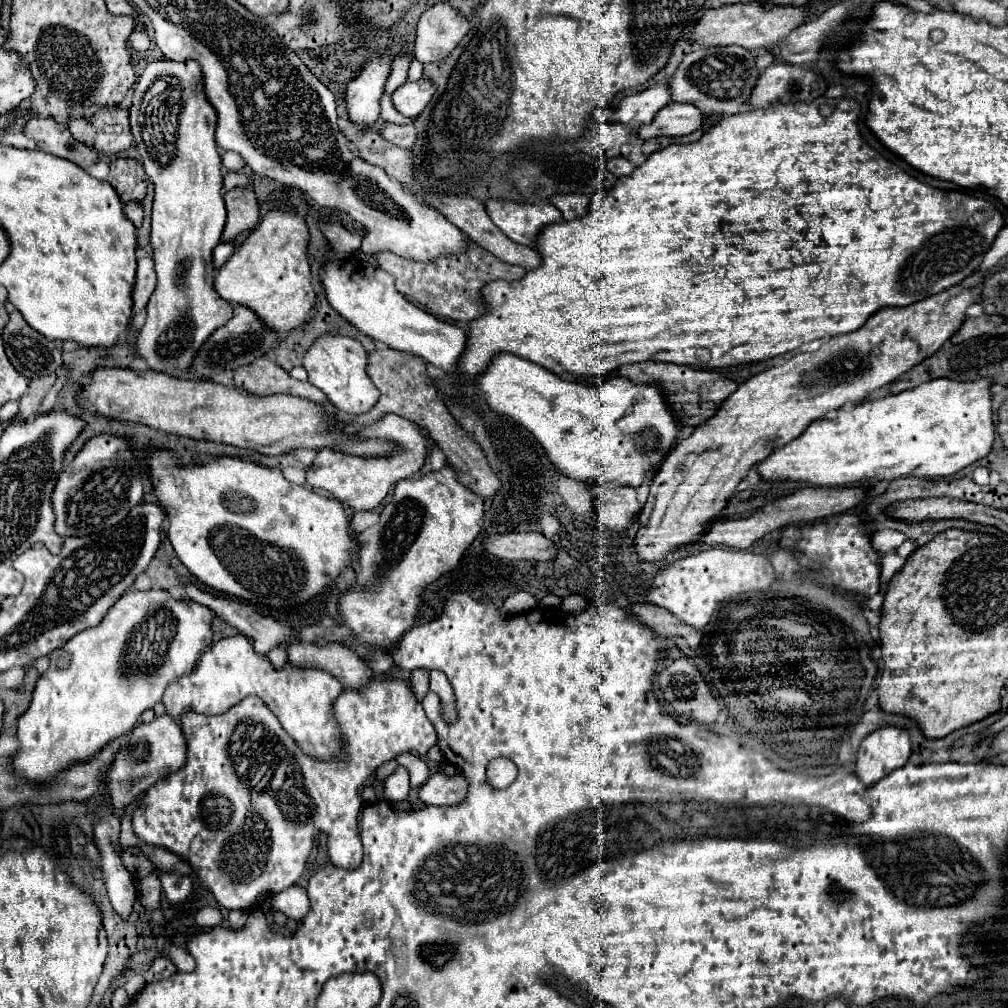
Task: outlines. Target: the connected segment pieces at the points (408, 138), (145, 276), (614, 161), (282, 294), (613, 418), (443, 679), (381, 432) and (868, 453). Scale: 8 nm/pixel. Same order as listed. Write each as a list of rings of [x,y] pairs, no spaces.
[[[385,124],[381,134],[389,142],[393,142],[395,146],[401,146],[401,148],[407,148],[407,150],[413,148],[417,138],[419,138],[415,126],[397,126],[397,124]]]
[[[141,258],[137,262],[137,274],[135,274],[135,286],[133,286],[133,316],[141,312],[147,306],[149,296],[153,294],[157,284],[157,276],[153,270],[153,260],[151,258]]]
[[[617,156],[617,158],[609,158],[607,160],[607,170],[611,174],[615,174],[615,176],[625,176],[625,174],[631,174],[635,170],[635,164],[631,164],[623,156]]]
[[[271,210],[243,240],[235,254],[217,270],[213,288],[229,304],[253,308],[253,312],[275,332],[289,332],[311,318],[317,302],[307,260],[307,224],[291,212]]]
[[[513,354],[495,356],[491,366],[477,378],[475,388],[485,396],[491,410],[505,414],[527,428],[545,448],[549,460],[569,478],[581,482],[619,482],[625,486],[641,486],[645,476],[655,474],[659,464],[673,448],[679,434],[679,424],[667,408],[667,402],[655,386],[639,386],[627,378],[609,378],[599,388],[561,380],[557,374],[539,364],[523,360]]]
[[[431,670],[431,690],[435,694],[451,694],[453,692],[447,676],[443,672],[439,672],[439,670]]]
[[[387,414],[381,418],[379,424],[361,430],[359,436],[387,436],[387,440],[391,440],[397,446],[397,452],[395,456],[387,456],[387,458],[363,458],[363,456],[351,456],[351,454],[323,448],[319,450],[313,464],[307,468],[307,484],[313,490],[329,492],[341,504],[349,506],[353,514],[377,508],[385,500],[385,496],[389,494],[395,482],[413,478],[419,472],[419,468],[425,462],[427,450],[435,446],[419,432],[417,424],[393,414]]]
[[[937,378],[919,384],[911,390],[891,394],[877,400],[867,400],[857,406],[847,406],[835,412],[831,418],[817,418],[809,428],[783,448],[775,448],[765,460],[753,468],[765,482],[809,482],[815,486],[857,486],[863,482],[895,480],[901,476],[951,476],[961,468],[985,458],[991,452],[995,438],[993,414],[991,414],[991,380],[955,382],[949,378]]]

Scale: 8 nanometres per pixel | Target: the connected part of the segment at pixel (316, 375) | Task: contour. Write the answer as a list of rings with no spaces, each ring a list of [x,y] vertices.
[[[321,334],[303,356],[303,368],[309,374],[309,382],[319,390],[323,390],[325,396],[331,400],[331,404],[341,414],[347,416],[365,414],[379,400],[379,390],[367,376],[365,366],[367,366],[367,352],[361,346],[361,342],[339,334]]]

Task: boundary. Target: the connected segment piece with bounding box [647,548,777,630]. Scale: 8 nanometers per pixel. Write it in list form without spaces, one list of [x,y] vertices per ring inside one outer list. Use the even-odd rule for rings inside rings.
[[[711,548],[703,552],[695,552],[675,560],[671,566],[663,568],[651,580],[647,602],[655,606],[663,606],[687,625],[702,630],[711,620],[717,604],[737,596],[741,592],[763,590],[777,580],[771,562],[753,552],[745,550],[727,550],[727,548]]]

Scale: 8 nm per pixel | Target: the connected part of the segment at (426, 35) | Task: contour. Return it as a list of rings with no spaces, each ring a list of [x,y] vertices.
[[[439,2],[421,14],[415,38],[415,58],[419,62],[437,62],[449,56],[463,36],[471,30],[467,18],[447,4]]]

